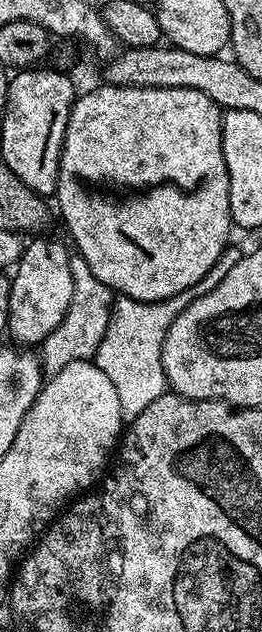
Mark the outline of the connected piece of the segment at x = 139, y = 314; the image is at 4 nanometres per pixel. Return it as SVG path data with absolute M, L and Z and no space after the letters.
M226 246L219 261L215 261L207 277L203 277L203 281L175 297L158 303L144 303L124 297L114 298L111 317L107 321L107 333L103 341L99 341L95 362L99 369L103 369L103 373L107 373L111 385L115 385L115 393L119 393L122 420L128 421L139 417L139 413L143 413L143 409L147 409L151 401L159 401L159 397L166 394L167 384L163 373L161 346L167 337L167 329L171 329L171 321L175 321L180 311L187 309L187 305L191 305L193 299L211 293L211 289L215 289L215 285L219 285L219 281L223 281L223 277L227 277L229 270L241 260L242 248L233 246Z

